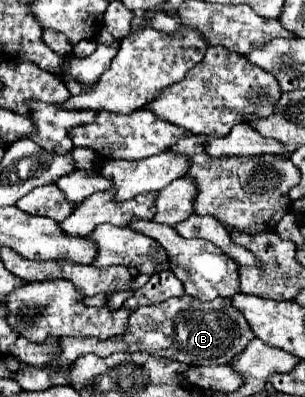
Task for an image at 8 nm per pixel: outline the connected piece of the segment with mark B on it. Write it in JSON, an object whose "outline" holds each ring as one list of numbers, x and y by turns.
{"outline":[[190,295,174,297,158,305,138,307,128,321,126,335,112,337,106,341,100,339,80,339,80,337,62,337,62,365,76,361,86,353,94,353,98,357,108,357,118,351,142,351,154,357,166,357,180,363,190,365,222,365,230,363,234,355,242,353,246,345,254,339,250,325,244,315,232,305,232,299,214,299,214,301,196,301]]}

